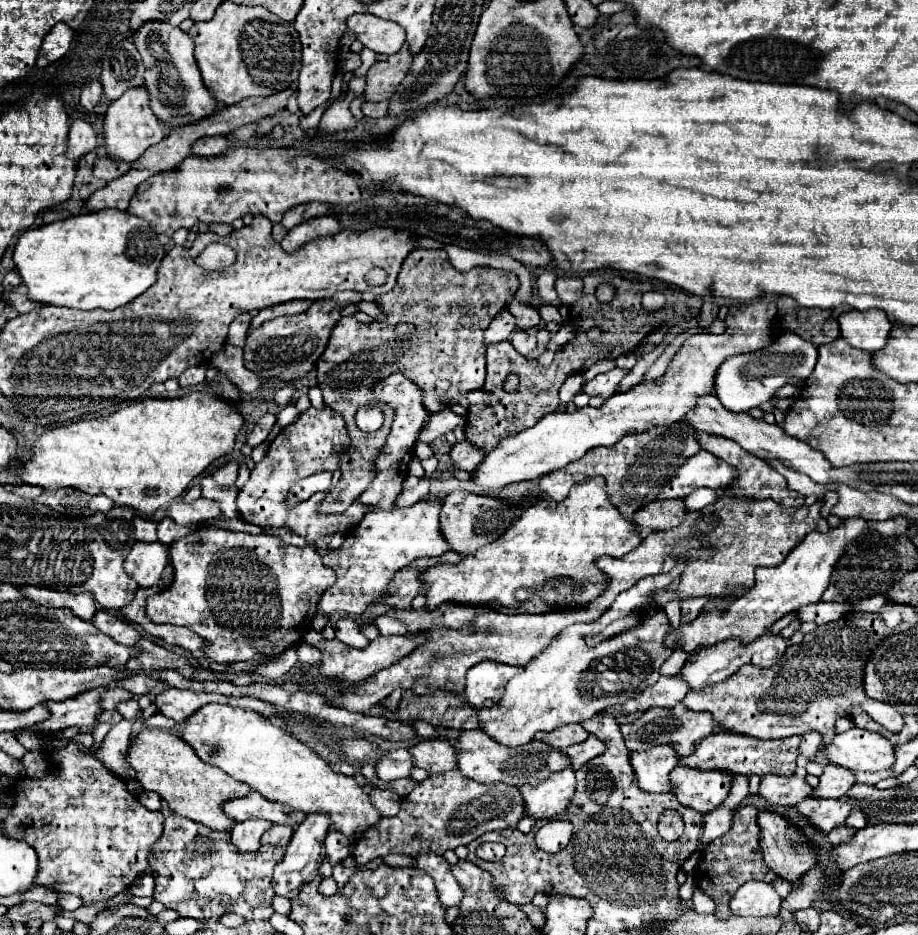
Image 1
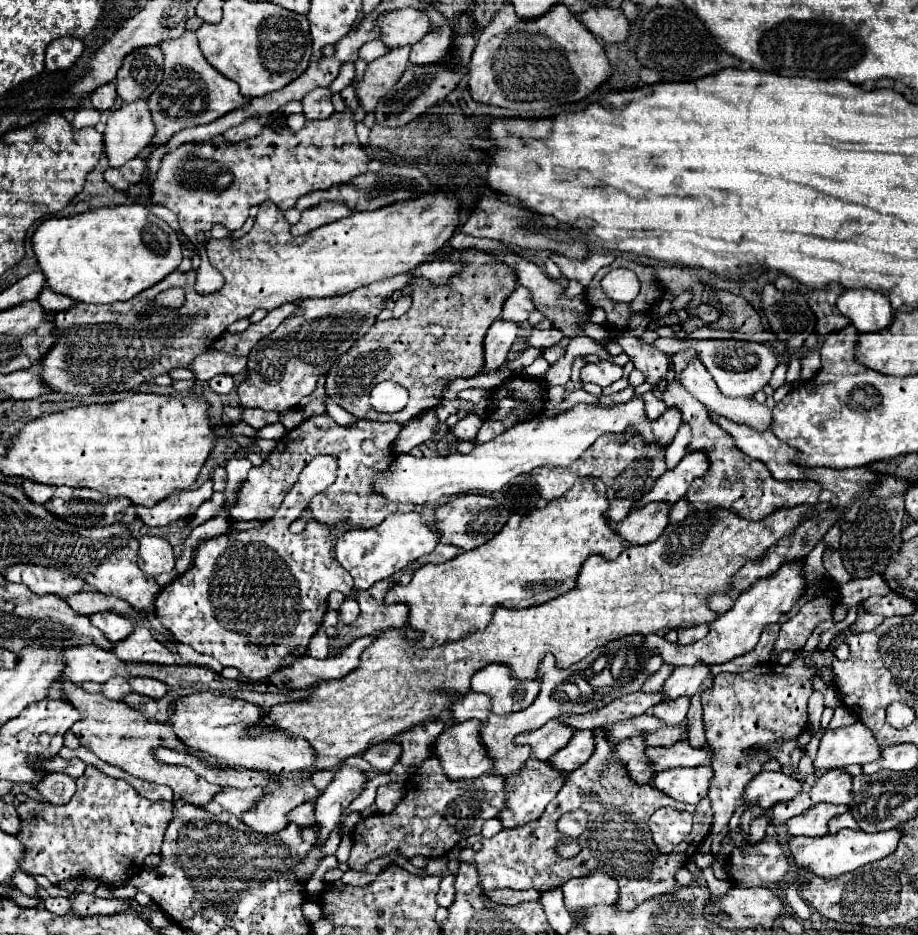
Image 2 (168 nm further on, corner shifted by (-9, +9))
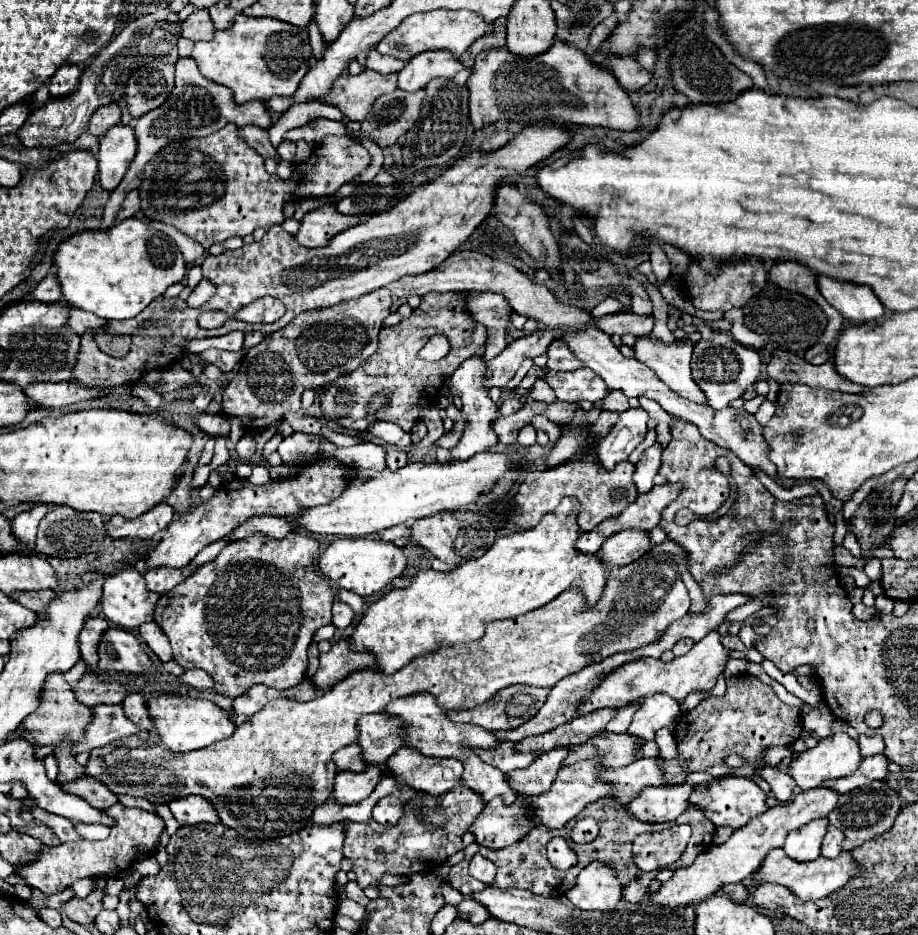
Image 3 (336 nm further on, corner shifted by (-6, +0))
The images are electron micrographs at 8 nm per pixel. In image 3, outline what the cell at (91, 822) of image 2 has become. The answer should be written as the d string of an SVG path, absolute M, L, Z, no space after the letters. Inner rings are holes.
M120 802L112 804L104 810L114 820L110 828L110 836L102 842L78 840L66 842L58 846L42 846L32 862L16 866L16 872L34 888L44 894L60 894L64 888L72 886L82 878L98 878L98 876L116 876L120 878L128 868L136 862L154 856L160 850L160 832L164 830L164 820L158 814L152 814L142 808L126 808Z

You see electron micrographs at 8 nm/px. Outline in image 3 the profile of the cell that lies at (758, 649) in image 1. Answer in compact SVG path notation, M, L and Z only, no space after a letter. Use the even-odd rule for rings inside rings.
M654 694L646 698L640 706L640 710L634 714L634 720L628 728L630 734L642 738L642 742L654 740L654 734L658 728L676 728L678 716L680 716L680 702L676 698L670 698L668 694Z

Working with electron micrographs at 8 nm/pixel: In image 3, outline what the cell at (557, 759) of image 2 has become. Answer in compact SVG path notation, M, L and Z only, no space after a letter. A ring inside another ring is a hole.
M560 746L558 750L544 752L528 768L512 770L512 774L508 774L510 784L522 796L544 794L546 790L550 790L550 786L558 774L558 770L562 768L562 762L568 756L568 752L570 752L570 746Z

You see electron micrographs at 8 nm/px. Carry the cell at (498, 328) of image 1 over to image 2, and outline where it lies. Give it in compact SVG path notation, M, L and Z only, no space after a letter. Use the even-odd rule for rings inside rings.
M497 319L489 327L489 331L485 333L485 339L483 339L483 355L485 355L483 373L493 373L505 363L511 343L517 337L517 329L519 329L517 323L509 323L509 321L501 321L501 319Z

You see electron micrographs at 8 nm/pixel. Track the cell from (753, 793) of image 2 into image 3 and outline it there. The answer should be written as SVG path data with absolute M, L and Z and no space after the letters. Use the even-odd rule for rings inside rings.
M720 778L710 782L710 790L706 794L694 792L690 796L690 804L702 808L706 816L716 824L716 826L730 826L732 830L744 828L752 818L758 814L766 812L766 792L750 778Z

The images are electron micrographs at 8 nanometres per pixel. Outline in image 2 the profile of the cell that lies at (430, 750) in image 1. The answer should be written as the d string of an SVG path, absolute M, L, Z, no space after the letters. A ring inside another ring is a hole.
M429 721L429 725L417 725L405 733L399 733L395 741L401 745L403 755L401 761L403 765L419 765L427 757L431 757L431 745L433 741L441 735L445 729L443 721Z

